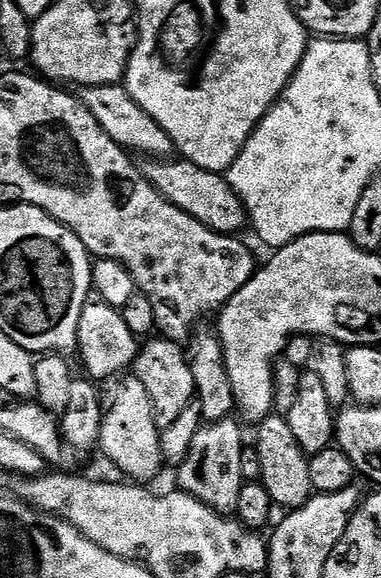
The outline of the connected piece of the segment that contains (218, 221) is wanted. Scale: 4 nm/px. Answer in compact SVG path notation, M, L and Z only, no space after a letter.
M151 158L142 165L141 171L169 203L189 214L189 218L197 218L201 226L209 226L209 230L233 237L238 237L239 231L248 227L245 206L241 198L237 198L233 186L229 186L226 175L210 172L182 158Z

